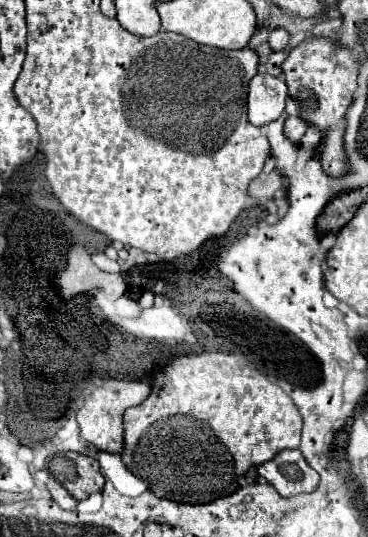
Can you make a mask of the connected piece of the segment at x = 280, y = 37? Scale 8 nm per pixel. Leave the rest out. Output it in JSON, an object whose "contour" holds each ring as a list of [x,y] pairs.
{"contour":[[[275,29],[275,31],[269,33],[267,41],[269,41],[271,51],[283,51],[287,47],[287,43],[289,43],[289,33],[285,29]]]}

